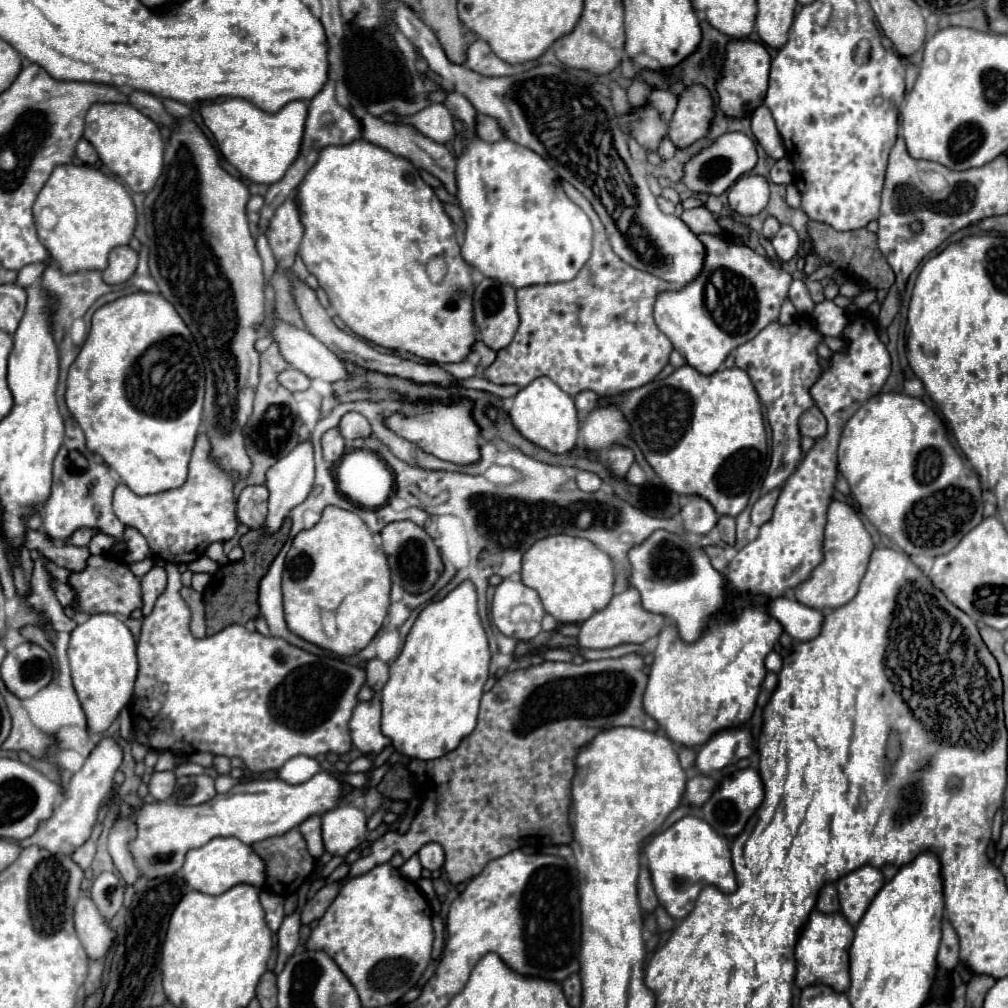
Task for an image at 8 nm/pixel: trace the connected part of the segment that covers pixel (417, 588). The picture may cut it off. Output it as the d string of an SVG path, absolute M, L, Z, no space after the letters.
M395 521L383 527L383 551L387 555L389 567L391 567L391 579L393 583L401 585L409 593L423 593L429 591L435 583L435 579L443 571L443 563L439 557L439 549L435 547L433 539L413 521Z

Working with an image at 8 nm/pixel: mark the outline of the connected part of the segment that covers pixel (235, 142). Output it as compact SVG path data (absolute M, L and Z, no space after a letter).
M225 99L221 103L203 103L199 113L205 127L213 133L223 157L253 183L277 183L299 155L307 119L305 101L291 101L277 113L267 113L245 99Z

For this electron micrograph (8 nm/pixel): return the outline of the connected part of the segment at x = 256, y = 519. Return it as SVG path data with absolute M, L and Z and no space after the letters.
M265 485L245 487L237 499L237 519L249 529L261 529L267 517L267 497Z

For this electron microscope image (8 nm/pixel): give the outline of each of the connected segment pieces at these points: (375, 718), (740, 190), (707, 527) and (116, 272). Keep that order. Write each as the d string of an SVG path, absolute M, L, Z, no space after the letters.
M375 695L371 701L359 703L353 709L349 729L351 729L353 745L363 755L377 755L387 745L391 745L391 739L381 733L381 699L379 699L379 695Z
M743 175L729 191L729 207L739 215L757 215L769 201L769 183L761 175Z
M689 495L679 515L681 515L685 529L697 535L707 535L717 525L717 519L719 519L713 505L699 495Z
M115 247L109 253L109 265L103 271L103 281L109 285L125 283L137 269L137 253L131 247Z

